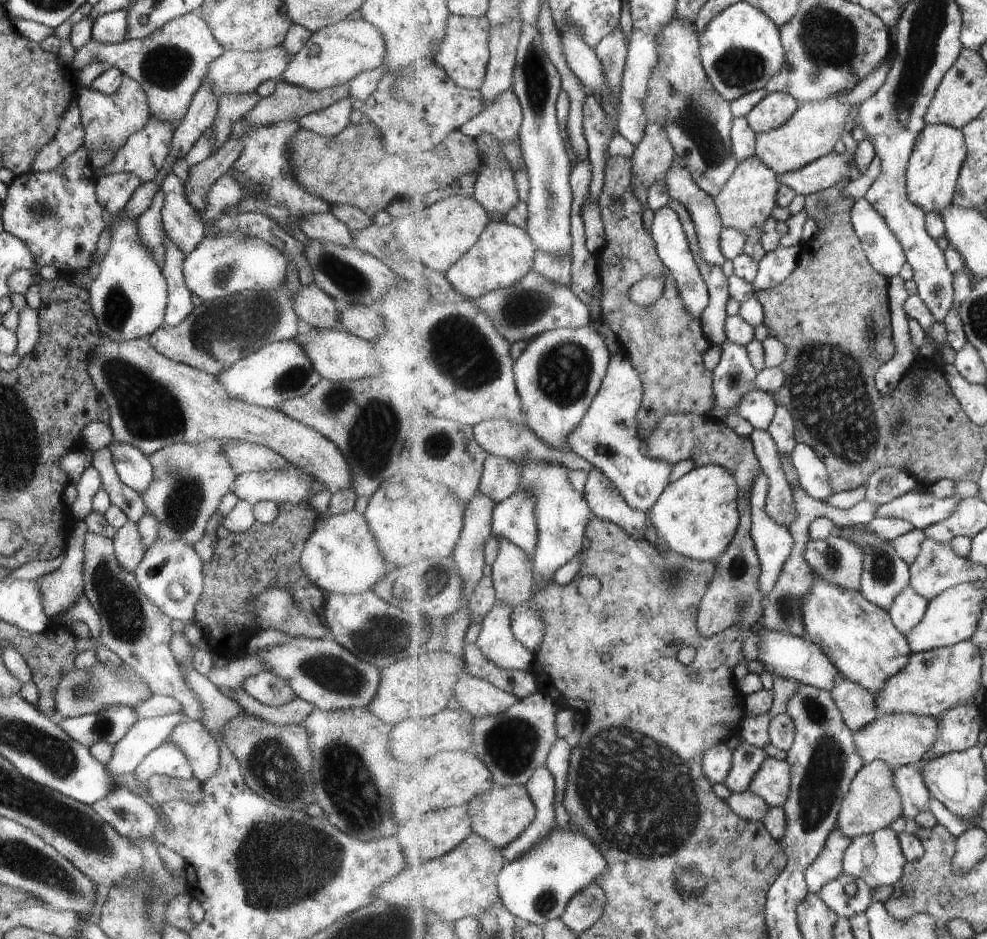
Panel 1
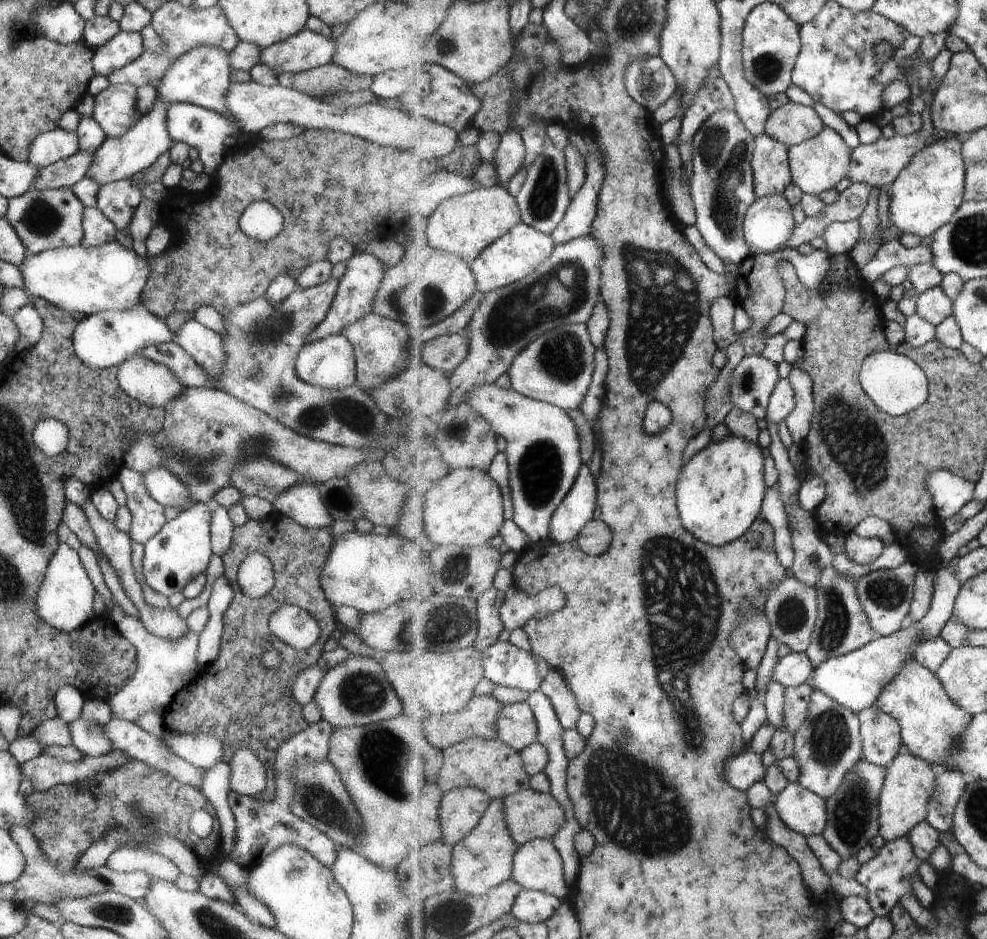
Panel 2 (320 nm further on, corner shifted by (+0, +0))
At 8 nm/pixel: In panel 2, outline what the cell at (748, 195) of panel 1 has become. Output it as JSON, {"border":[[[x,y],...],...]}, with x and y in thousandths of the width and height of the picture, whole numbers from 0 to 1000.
{"border":[[[776,141],[766,145],[763,179],[765,186],[765,200],[768,211],[785,206],[794,207],[795,201],[804,194],[800,178],[800,160],[789,148],[783,147]]]}

